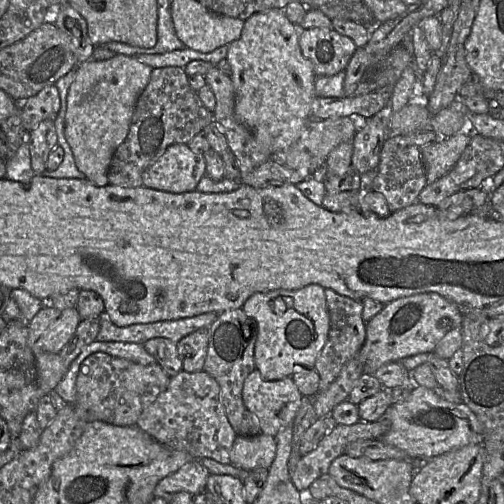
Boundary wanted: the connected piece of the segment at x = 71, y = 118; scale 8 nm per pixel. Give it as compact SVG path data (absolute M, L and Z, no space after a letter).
M123 54L108 60L90 59L77 64L76 76L67 96L65 137L77 168L97 186L109 184L108 172L113 155L128 135L137 100L149 83L152 70L135 57Z

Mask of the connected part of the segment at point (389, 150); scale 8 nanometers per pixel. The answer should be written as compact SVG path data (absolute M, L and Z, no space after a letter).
M389 135L381 149L380 160L370 188L385 197L393 212L418 202L418 196L426 184L428 182L421 148L411 143L407 136Z

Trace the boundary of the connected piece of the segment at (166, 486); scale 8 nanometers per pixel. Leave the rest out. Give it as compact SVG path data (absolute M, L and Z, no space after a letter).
M194 459L176 472L160 480L155 487L154 495L156 497L170 498L175 493L185 491L192 496L196 496L207 490L209 475L210 472L201 461Z

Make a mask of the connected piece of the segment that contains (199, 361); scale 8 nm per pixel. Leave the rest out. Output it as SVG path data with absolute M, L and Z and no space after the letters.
M208 329L196 330L176 343L182 360L182 370L198 372L203 370L208 347Z

